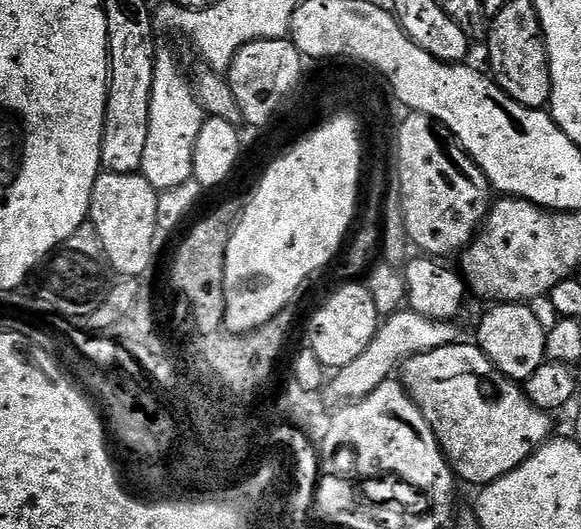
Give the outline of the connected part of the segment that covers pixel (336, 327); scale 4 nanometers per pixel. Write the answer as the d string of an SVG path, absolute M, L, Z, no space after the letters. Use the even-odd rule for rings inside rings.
M344 283L341 289L334 290L321 303L320 310L309 319L307 344L314 355L318 355L325 370L335 371L346 367L346 363L354 363L354 359L358 359L358 355L370 347L381 320L382 316L367 284Z

